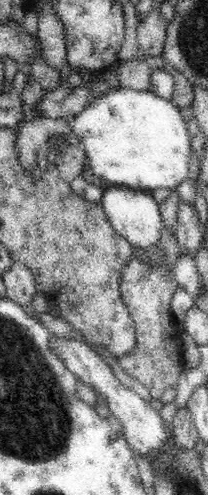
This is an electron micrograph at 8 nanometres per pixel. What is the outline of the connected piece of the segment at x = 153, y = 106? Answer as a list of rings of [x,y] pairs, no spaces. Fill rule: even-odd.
[[[130,88],[110,89],[102,97],[90,99],[90,103],[76,117],[66,117],[70,128],[84,148],[95,177],[114,186],[126,186],[134,190],[150,191],[158,189],[176,190],[184,180],[188,180],[190,169],[190,135],[187,120],[180,113],[180,108],[162,99],[151,91],[136,91]]]

